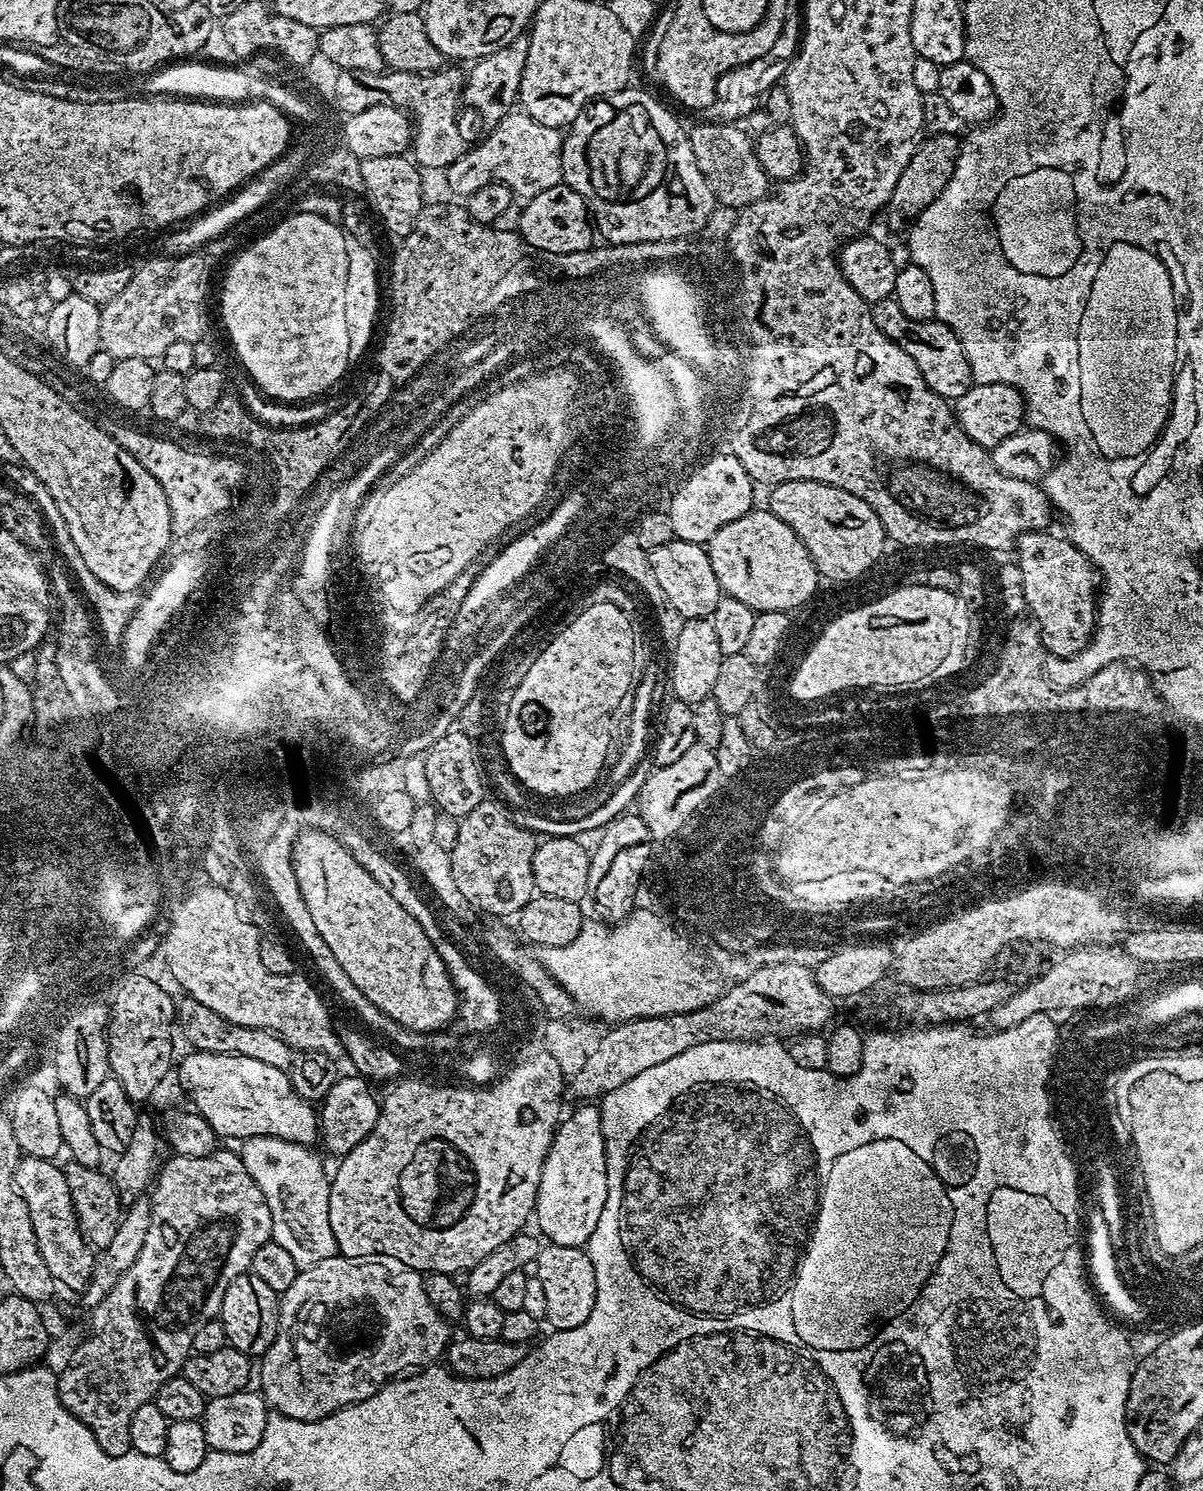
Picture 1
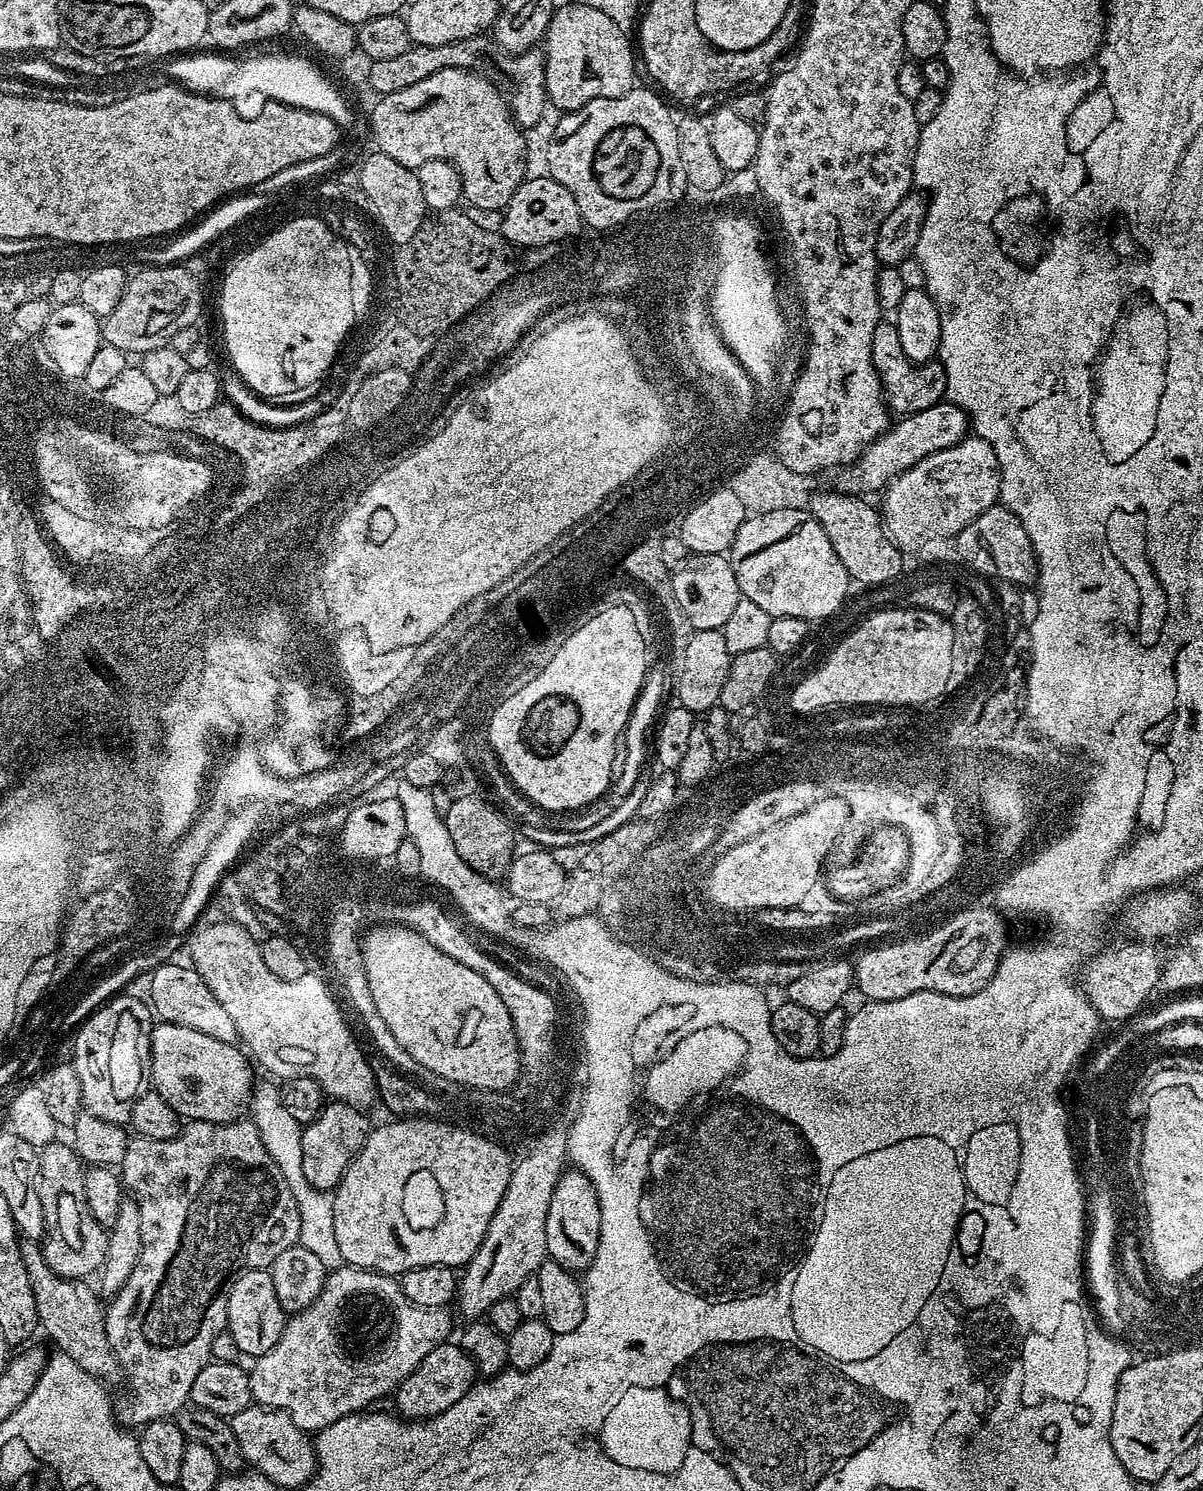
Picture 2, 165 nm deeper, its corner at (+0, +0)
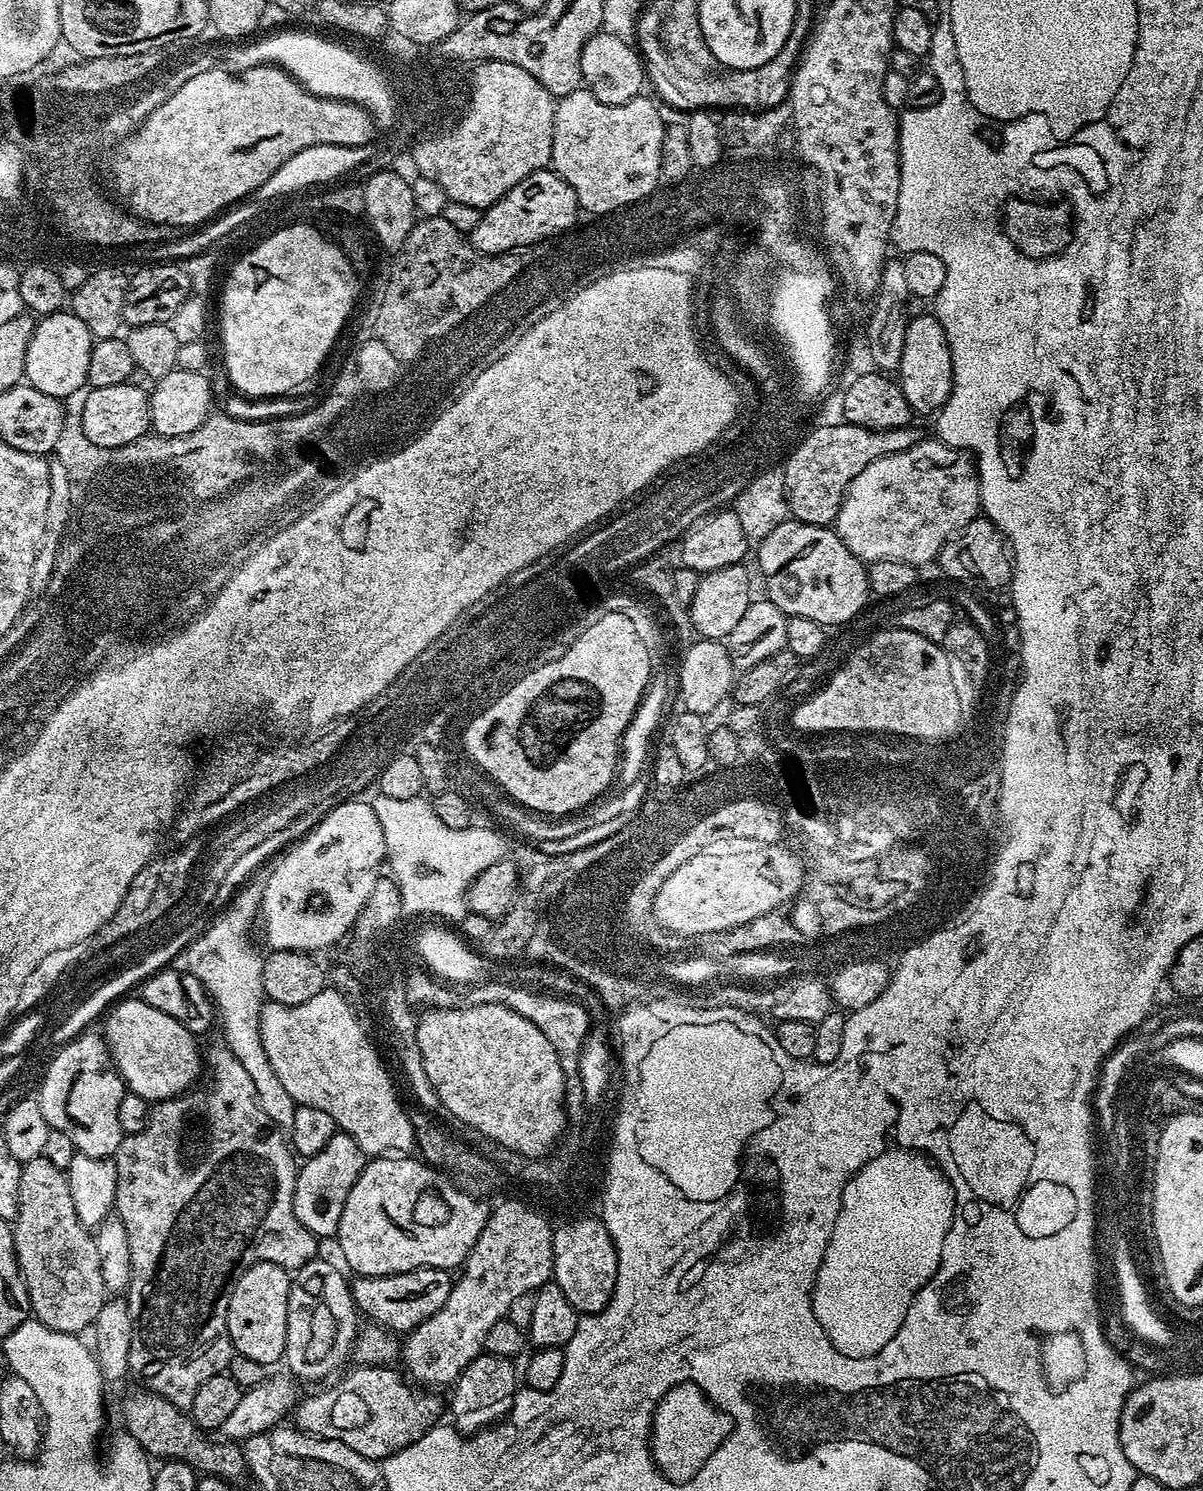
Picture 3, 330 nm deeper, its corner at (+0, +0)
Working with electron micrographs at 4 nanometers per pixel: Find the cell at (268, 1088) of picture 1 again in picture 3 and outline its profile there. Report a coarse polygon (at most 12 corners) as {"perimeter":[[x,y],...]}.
{"perimeter":[[139,998],[102,1029],[127,1091],[149,1102],[189,1091],[197,1037]]}

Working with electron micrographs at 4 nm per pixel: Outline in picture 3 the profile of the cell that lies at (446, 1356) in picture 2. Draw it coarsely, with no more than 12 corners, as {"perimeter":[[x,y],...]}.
{"perimeter":[[392,1366],[303,1397],[295,1427],[377,1462],[446,1404]]}

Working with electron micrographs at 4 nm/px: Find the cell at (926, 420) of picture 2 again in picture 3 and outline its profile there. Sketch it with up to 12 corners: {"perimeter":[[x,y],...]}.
{"perimeter":[[843,422],[810,436],[784,472],[789,513],[831,525],[850,482],[920,443],[916,426]]}

